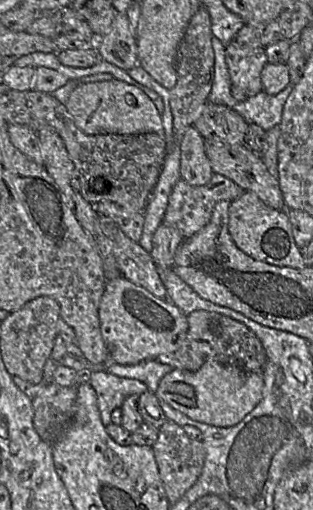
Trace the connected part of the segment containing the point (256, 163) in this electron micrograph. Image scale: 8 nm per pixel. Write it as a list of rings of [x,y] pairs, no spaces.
[[[205,141],[205,149],[214,173],[218,173],[229,178],[246,192],[255,194],[270,208],[286,211],[279,182],[277,178],[268,171],[261,155],[253,152],[245,143],[229,146],[219,142]]]

